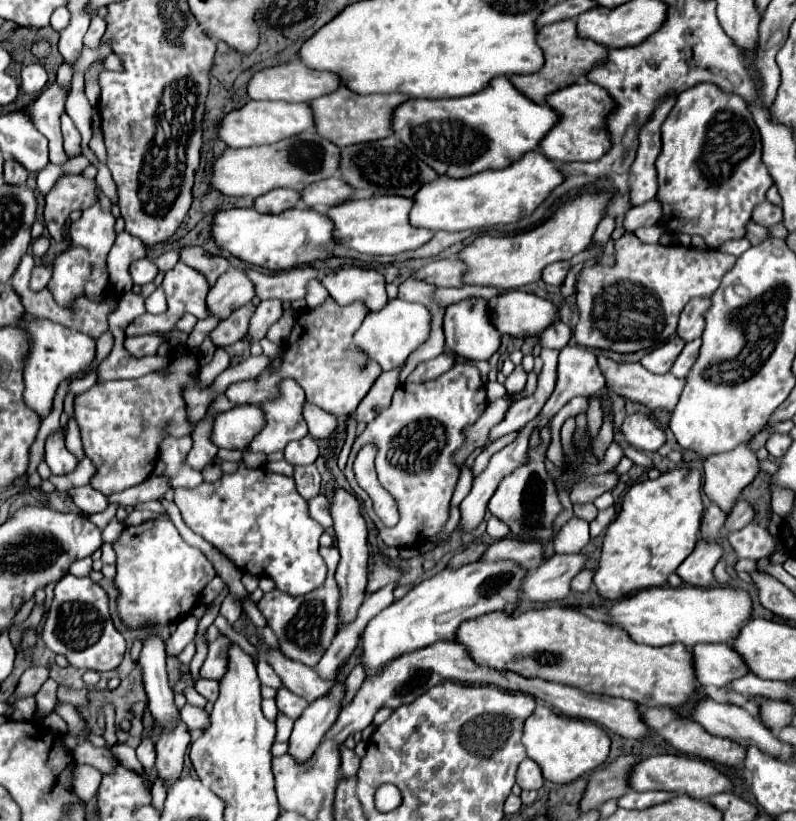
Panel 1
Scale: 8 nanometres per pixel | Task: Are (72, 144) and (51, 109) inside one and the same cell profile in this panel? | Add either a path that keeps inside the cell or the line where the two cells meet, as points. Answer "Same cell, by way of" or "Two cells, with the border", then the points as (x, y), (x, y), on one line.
Two cells, with the border (64, 112), (60, 118), (62, 140), (64, 140), (63, 147), (65, 148), (65, 151), (69, 154), (70, 158)

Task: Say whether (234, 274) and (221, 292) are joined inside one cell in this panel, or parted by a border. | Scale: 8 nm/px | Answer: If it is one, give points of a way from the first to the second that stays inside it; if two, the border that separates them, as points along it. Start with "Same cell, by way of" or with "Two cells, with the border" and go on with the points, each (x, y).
Same cell, by way of (228, 283)

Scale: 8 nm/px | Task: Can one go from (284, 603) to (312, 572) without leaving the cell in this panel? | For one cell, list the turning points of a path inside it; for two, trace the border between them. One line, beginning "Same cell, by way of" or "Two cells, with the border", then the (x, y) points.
Two cells, with the border (276, 588), (289, 593), (289, 595), (303, 596), (323, 585), (328, 573), (328, 567), (321, 557), (320, 546)

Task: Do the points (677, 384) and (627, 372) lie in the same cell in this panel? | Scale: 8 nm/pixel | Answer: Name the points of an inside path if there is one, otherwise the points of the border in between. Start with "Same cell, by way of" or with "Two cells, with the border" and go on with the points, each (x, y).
Same cell, by way of (646, 377)

